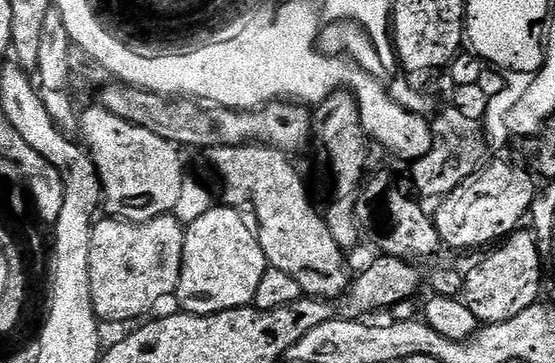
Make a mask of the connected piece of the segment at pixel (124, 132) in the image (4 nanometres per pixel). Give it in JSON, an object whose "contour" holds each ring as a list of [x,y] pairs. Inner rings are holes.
{"contour":[[[102,106],[95,107],[79,113],[78,133],[100,175],[103,215],[141,224],[174,213],[178,193],[186,179],[180,161],[181,149],[142,126],[118,118]]]}

